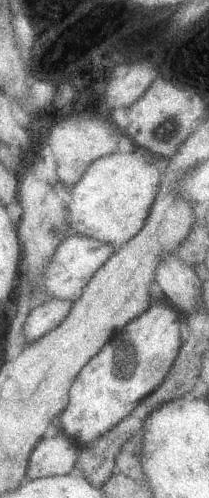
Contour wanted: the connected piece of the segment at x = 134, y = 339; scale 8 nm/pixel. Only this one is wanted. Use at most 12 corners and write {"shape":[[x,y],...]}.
{"shape":[[165,300],[73,382],[61,416],[93,446],[165,384],[185,342]]}

